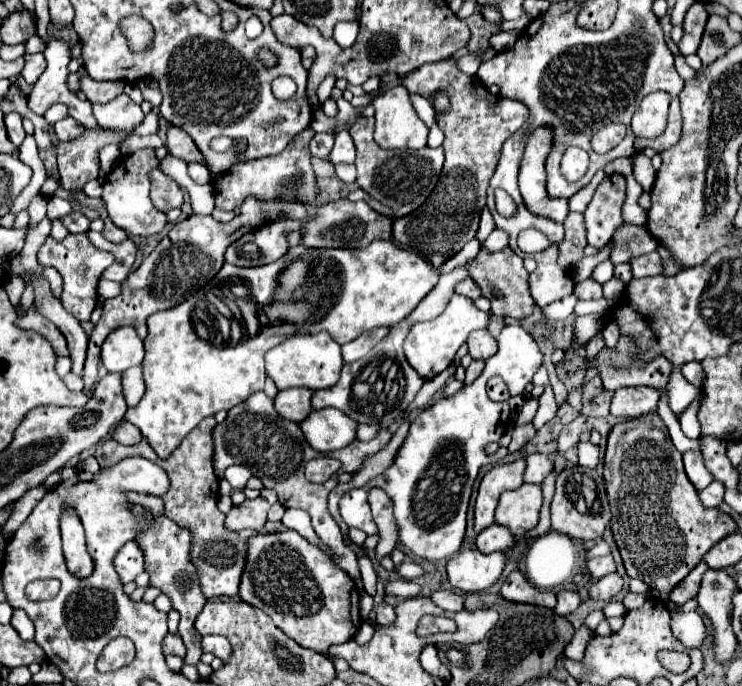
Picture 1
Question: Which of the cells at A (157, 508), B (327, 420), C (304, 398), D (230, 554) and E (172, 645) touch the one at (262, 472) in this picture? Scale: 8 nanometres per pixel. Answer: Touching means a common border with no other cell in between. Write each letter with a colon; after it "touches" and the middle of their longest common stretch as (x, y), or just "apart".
A: apart
B: touches (307, 441)
C: touches (283, 415)
D: touches (213, 453)
E: apart

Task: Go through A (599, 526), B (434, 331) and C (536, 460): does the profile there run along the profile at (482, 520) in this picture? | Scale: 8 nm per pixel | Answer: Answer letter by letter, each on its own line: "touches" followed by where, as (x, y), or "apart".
A: apart
B: apart
C: touches (525, 469)

